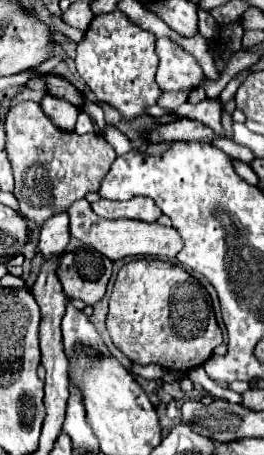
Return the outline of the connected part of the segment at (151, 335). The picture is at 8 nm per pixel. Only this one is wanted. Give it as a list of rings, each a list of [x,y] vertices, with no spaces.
[[[134,259],[118,271],[114,291],[110,295],[110,311],[106,317],[106,327],[110,331],[114,345],[130,361],[134,361],[130,363],[130,373],[144,379],[160,379],[166,373],[166,369],[186,375],[190,369],[204,365],[204,361],[212,355],[212,351],[222,343],[222,329],[218,327],[210,295],[204,289],[204,285],[192,275],[188,275],[180,265],[160,259]]]

